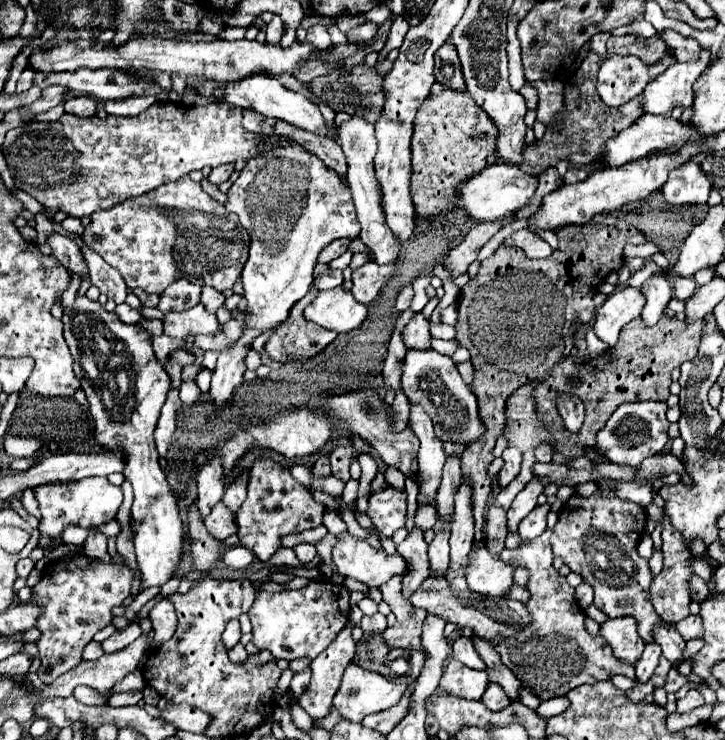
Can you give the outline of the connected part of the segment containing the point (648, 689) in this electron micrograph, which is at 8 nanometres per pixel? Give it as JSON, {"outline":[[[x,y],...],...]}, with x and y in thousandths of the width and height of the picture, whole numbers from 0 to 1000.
{"outline":[[[898,920],[895,923],[879,923],[865,939],[868,939],[868,945],[870,947],[887,947],[887,942],[892,939],[892,936],[901,936],[903,928],[898,926]]]}

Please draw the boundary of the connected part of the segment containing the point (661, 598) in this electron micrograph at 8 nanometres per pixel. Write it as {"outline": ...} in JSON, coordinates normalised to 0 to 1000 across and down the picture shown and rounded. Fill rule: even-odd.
{"outline":[[[914,696],[914,707],[912,707],[914,718],[914,772],[898,785],[898,796],[895,796],[895,807],[898,807],[898,818],[903,820],[906,831],[917,839],[917,842],[934,842],[939,836],[945,836],[950,831],[950,815],[953,815],[953,793],[950,785],[956,780],[956,766],[953,766],[953,747],[945,736],[945,726],[926,709],[923,699]]]}

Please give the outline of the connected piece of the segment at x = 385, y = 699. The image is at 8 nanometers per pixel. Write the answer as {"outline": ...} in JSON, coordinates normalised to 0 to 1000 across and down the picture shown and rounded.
{"outline":[[[481,899],[473,909],[468,934],[462,939],[462,958],[470,969],[498,977],[503,966],[537,958],[556,939],[559,926],[534,920],[523,909],[506,907],[495,899]]]}

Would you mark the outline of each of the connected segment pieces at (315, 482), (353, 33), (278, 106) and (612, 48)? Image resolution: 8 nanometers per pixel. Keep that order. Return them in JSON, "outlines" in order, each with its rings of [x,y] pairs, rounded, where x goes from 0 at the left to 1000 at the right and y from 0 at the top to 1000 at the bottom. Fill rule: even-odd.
{"outlines":[[[[430,641],[429,657],[432,661],[454,666],[458,670],[470,670],[476,653],[462,643],[437,646]]],[[[503,28],[498,36],[479,42],[479,50],[487,53],[487,55],[495,55],[495,58],[506,58],[517,50],[517,45],[520,45],[520,34],[512,31],[512,28]]],[[[352,101],[352,104],[341,104],[330,112],[319,112],[313,118],[297,118],[299,112],[294,109],[286,109],[286,112],[277,112],[272,115],[272,123],[277,128],[286,128],[286,131],[299,131],[299,134],[308,134],[319,142],[330,142],[335,147],[349,147],[366,158],[379,158],[379,161],[388,161],[404,172],[412,172],[418,177],[426,177],[432,182],[440,182],[446,188],[459,188],[465,191],[465,182],[468,182],[468,169],[459,164],[457,169],[451,169],[451,164],[446,161],[440,145],[434,139],[429,139],[423,131],[418,131],[415,126],[407,126],[407,123],[399,123],[393,120],[382,107],[371,104],[371,101]]],[[[843,47],[840,55],[837,55],[837,72],[876,74],[890,88],[901,88],[901,85],[912,82],[923,72],[923,64],[909,47],[901,47],[895,53],[873,50],[873,47],[859,47],[859,50],[846,50]]]]}

